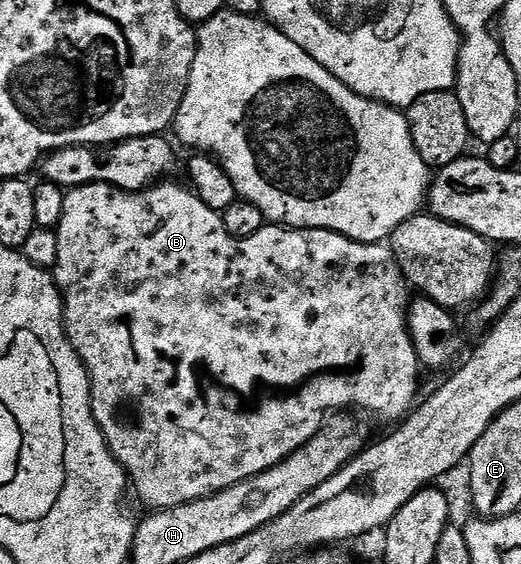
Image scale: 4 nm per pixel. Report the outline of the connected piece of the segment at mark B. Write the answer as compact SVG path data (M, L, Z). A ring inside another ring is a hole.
M162 180L139 191L121 190L119 187L111 186L105 182L93 182L87 183L86 186L72 187L65 195L63 216L59 220L57 227L55 227L58 252L55 264L51 268L53 280L57 283L57 288L61 291L63 299L65 334L69 337L69 343L76 348L77 355L81 357L81 363L85 366L85 371L89 373L93 415L103 432L106 444L109 445L109 451L117 459L117 463L122 470L125 471L132 489L133 486L137 489L138 500L143 505L149 506L145 508L150 511L175 508L179 504L187 504L212 494L218 494L221 490L231 488L259 472L269 470L275 464L282 462L287 456L295 453L303 444L307 444L312 440L321 431L322 426L325 425L327 415L330 412L370 410L375 417L382 418L385 422L400 423L414 409L415 403L418 401L417 370L419 371L419 363L417 361L417 349L413 346L413 341L409 335L409 325L407 324L411 290L399 268L397 257L393 255L392 249L388 245L379 242L356 242L347 236L335 233L334 230L295 230L288 226L278 226L276 224L265 225L262 230L255 232L255 236L236 238L231 236L231 232L227 232L227 228L223 228L223 220L218 211L207 208L207 204L203 204L203 200L199 200L199 196L193 193L192 189L185 187L184 190L183 187L176 186L175 183L176 181L173 180Z

